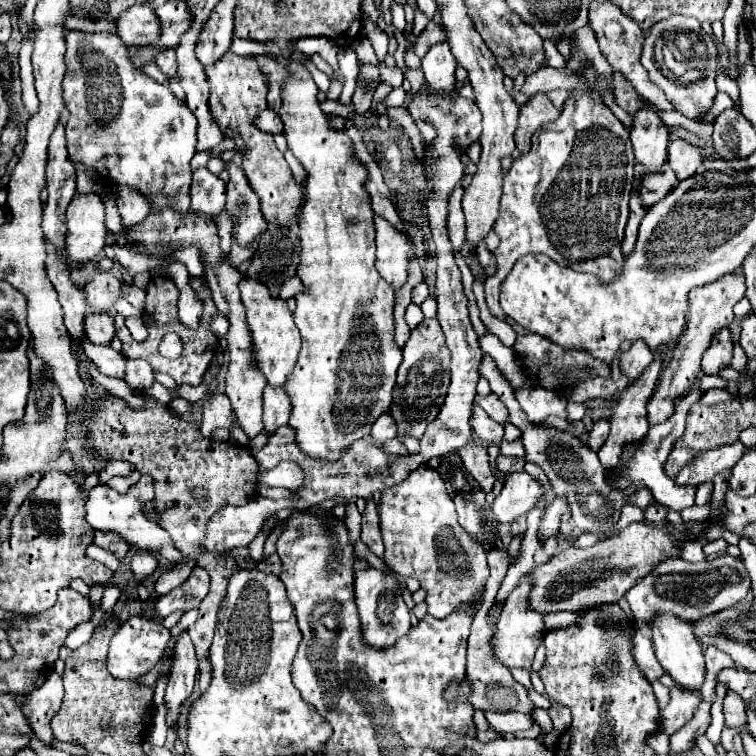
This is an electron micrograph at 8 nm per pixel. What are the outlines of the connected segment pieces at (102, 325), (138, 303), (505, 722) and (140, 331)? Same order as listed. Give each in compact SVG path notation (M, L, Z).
M102 311L102 313L88 313L84 319L84 331L86 337L94 343L94 345L110 345L114 333L114 319L110 315L110 311Z
M122 283L122 297L124 297L130 305L134 305L136 309L144 311L144 297L146 297L146 291L144 291L144 289L138 289L138 287L132 285L132 283Z
M486 711L486 719L496 731L504 731L504 733L516 733L520 729L530 729L534 725L534 719L528 713L516 713L516 711L508 711L508 713Z
M128 317L128 319L126 319L126 327L130 329L132 337L134 337L134 339L138 339L138 341L144 341L144 339L146 339L146 335L148 335L146 325L144 325L142 317Z

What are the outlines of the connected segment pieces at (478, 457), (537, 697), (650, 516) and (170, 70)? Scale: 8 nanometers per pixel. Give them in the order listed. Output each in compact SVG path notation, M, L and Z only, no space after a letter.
M470 443L468 447L462 447L460 451L464 469L474 477L478 489L482 489L484 493L494 489L494 475L490 471L490 459L488 459L488 451L486 447L482 447L480 443Z
M528 689L528 699L532 701L534 709L549 709L551 706L550 701L547 697L534 691L534 689Z
M656 502L652 506L645 509L645 521L648 525L662 525L667 522L667 512L667 507Z
M168 49L168 51L160 51L160 53L156 53L156 65L172 79L174 75L176 75L176 67L178 67L178 63L176 63L176 53L174 53L174 49Z

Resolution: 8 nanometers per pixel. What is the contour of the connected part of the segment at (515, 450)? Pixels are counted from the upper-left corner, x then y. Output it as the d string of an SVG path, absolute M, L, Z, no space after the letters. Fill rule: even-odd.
M504 441L502 447L500 447L502 455L512 455L512 457L524 457L524 445L520 441L514 441L514 443L508 443Z

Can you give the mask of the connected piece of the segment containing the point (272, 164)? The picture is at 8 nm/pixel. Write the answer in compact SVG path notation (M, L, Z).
M232 51L224 53L214 65L206 67L204 73L210 85L208 107L210 107L212 119L218 123L224 137L234 139L236 151L244 153L242 169L244 169L244 175L248 175L250 187L260 197L264 219L282 229L290 229L294 223L298 223L300 211L304 207L304 187L302 183L296 183L296 179L292 177L292 171L282 151L278 151L278 147L274 145L272 133L260 131L258 127L254 127L254 119L258 117L258 113L268 109L266 77L258 69L258 63L254 57L240 57Z

